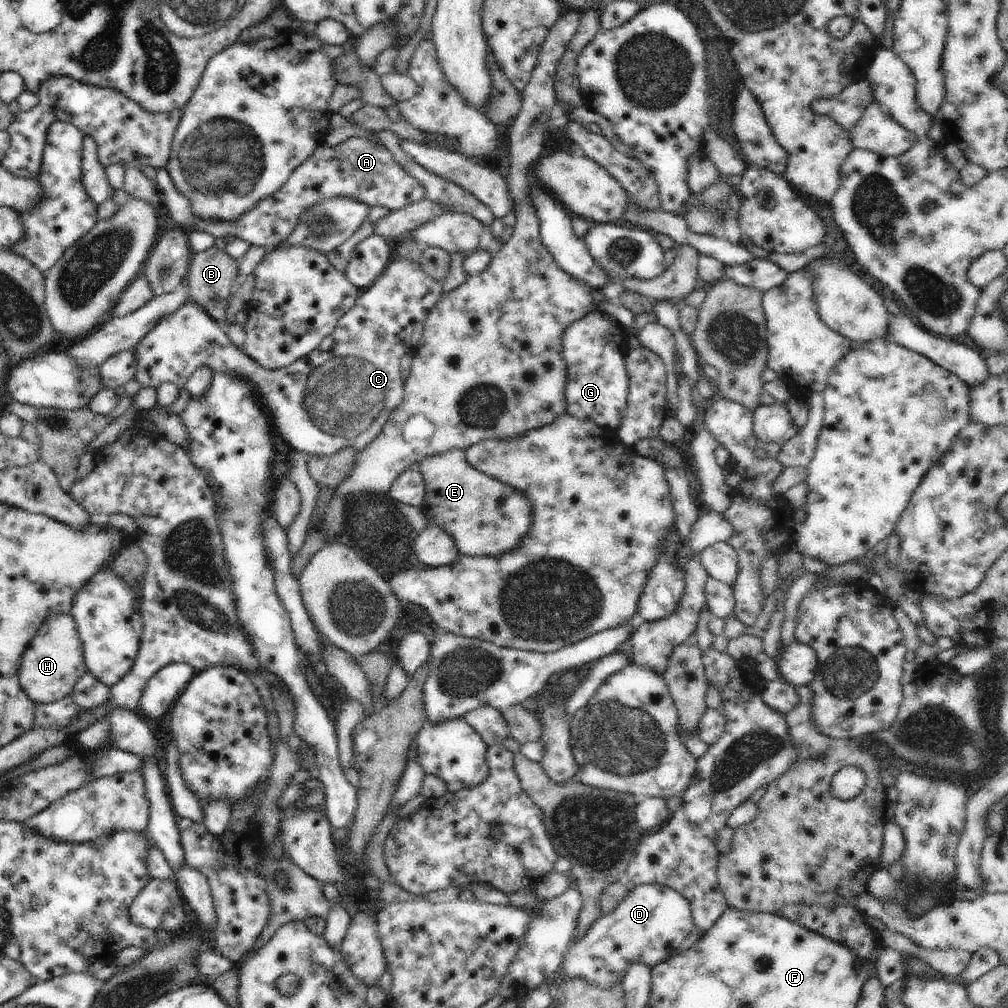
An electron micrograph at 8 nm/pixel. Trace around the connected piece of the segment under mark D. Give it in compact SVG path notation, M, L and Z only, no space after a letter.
M656 883L635 886L614 912L602 915L586 936L571 944L560 968L546 978L540 988L549 991L552 983L559 985L562 980L574 978L584 978L600 988L612 988L616 982L622 982L626 970L634 962L656 967L669 960L691 932L692 912L686 898L676 890Z

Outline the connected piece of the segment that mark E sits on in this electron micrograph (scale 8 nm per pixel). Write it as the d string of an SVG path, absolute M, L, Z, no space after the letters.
M450 450L424 458L418 468L424 482L426 482L426 502L422 504L424 515L430 524L444 528L454 542L460 555L470 556L500 556L504 552L512 552L522 545L522 540L530 532L532 526L532 504L528 496L520 490L515 490L512 486L479 472L468 464L464 450Z

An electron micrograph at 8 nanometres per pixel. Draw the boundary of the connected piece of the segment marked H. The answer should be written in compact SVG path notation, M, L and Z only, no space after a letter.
M64 612L48 616L34 634L34 640L30 640L20 660L18 680L23 693L35 704L58 702L71 694L80 676L87 672L83 651L84 646L80 641L74 618Z

